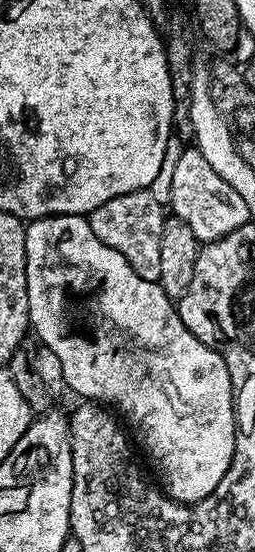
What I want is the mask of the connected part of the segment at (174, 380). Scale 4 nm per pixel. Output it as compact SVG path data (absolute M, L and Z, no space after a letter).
M47 215L43 219L30 220L26 224L26 229L25 273L29 289L30 330L33 335L39 338L38 342L42 346L53 349L53 353L57 353L57 358L61 360L61 373L65 373L66 390L68 392L70 390L76 391L80 400L94 401L114 409L122 416L125 423L125 418L127 418L128 424L126 423L126 426L133 432L134 442L136 439L143 446L144 453L151 458L151 463L155 466L156 473L159 474L160 481L158 480L158 482L167 498L175 499L178 503L196 503L209 497L209 493L213 493L213 489L217 489L217 485L221 485L221 477L225 477L235 452L235 436L237 434L235 391L231 387L229 369L225 365L225 361L212 347L205 345L197 337L193 337L193 333L189 333L185 321L181 321L178 306L163 292L161 285L158 282L142 279L133 269L133 265L129 265L129 261L125 261L125 257L121 257L121 253L117 253L117 249L109 249L109 245L105 245L105 241L101 241L97 237L97 233L93 233L90 222L84 216Z

